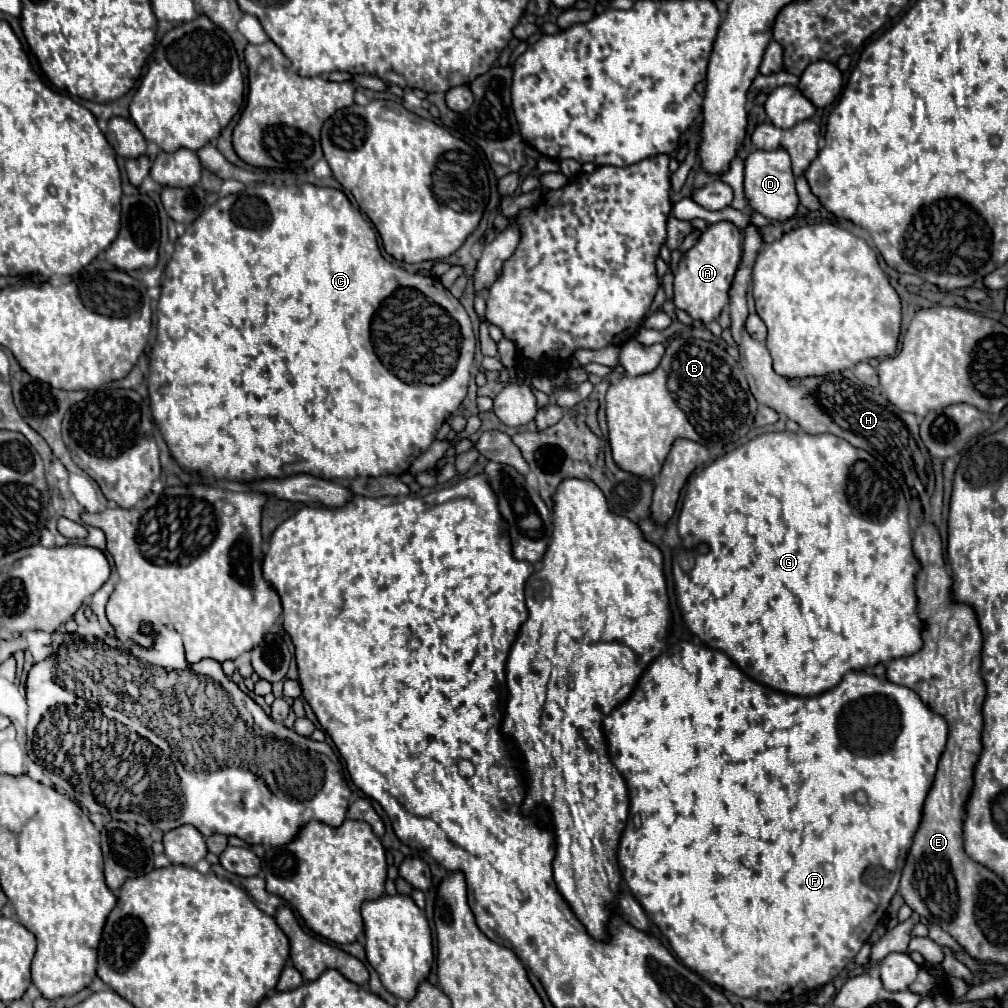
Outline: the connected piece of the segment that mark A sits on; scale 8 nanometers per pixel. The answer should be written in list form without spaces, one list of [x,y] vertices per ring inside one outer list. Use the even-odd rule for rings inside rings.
[[[727,220],[707,224],[697,244],[681,256],[677,270],[673,274],[675,306],[685,310],[693,320],[701,320],[703,324],[717,320],[723,306],[729,302],[729,288],[739,268],[739,262],[741,262],[741,230]]]

